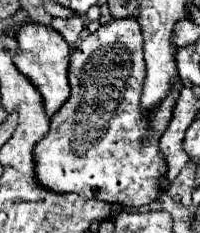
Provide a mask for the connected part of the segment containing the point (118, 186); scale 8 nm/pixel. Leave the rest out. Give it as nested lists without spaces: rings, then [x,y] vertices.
[[[135,18],[113,20],[79,44],[69,62],[71,94],[53,114],[49,132],[33,148],[35,180],[41,188],[95,196],[125,208],[151,204],[159,196],[159,180],[167,174],[159,138],[173,118],[183,84],[177,78],[161,104],[143,114],[139,104],[143,78],[143,36]]]

